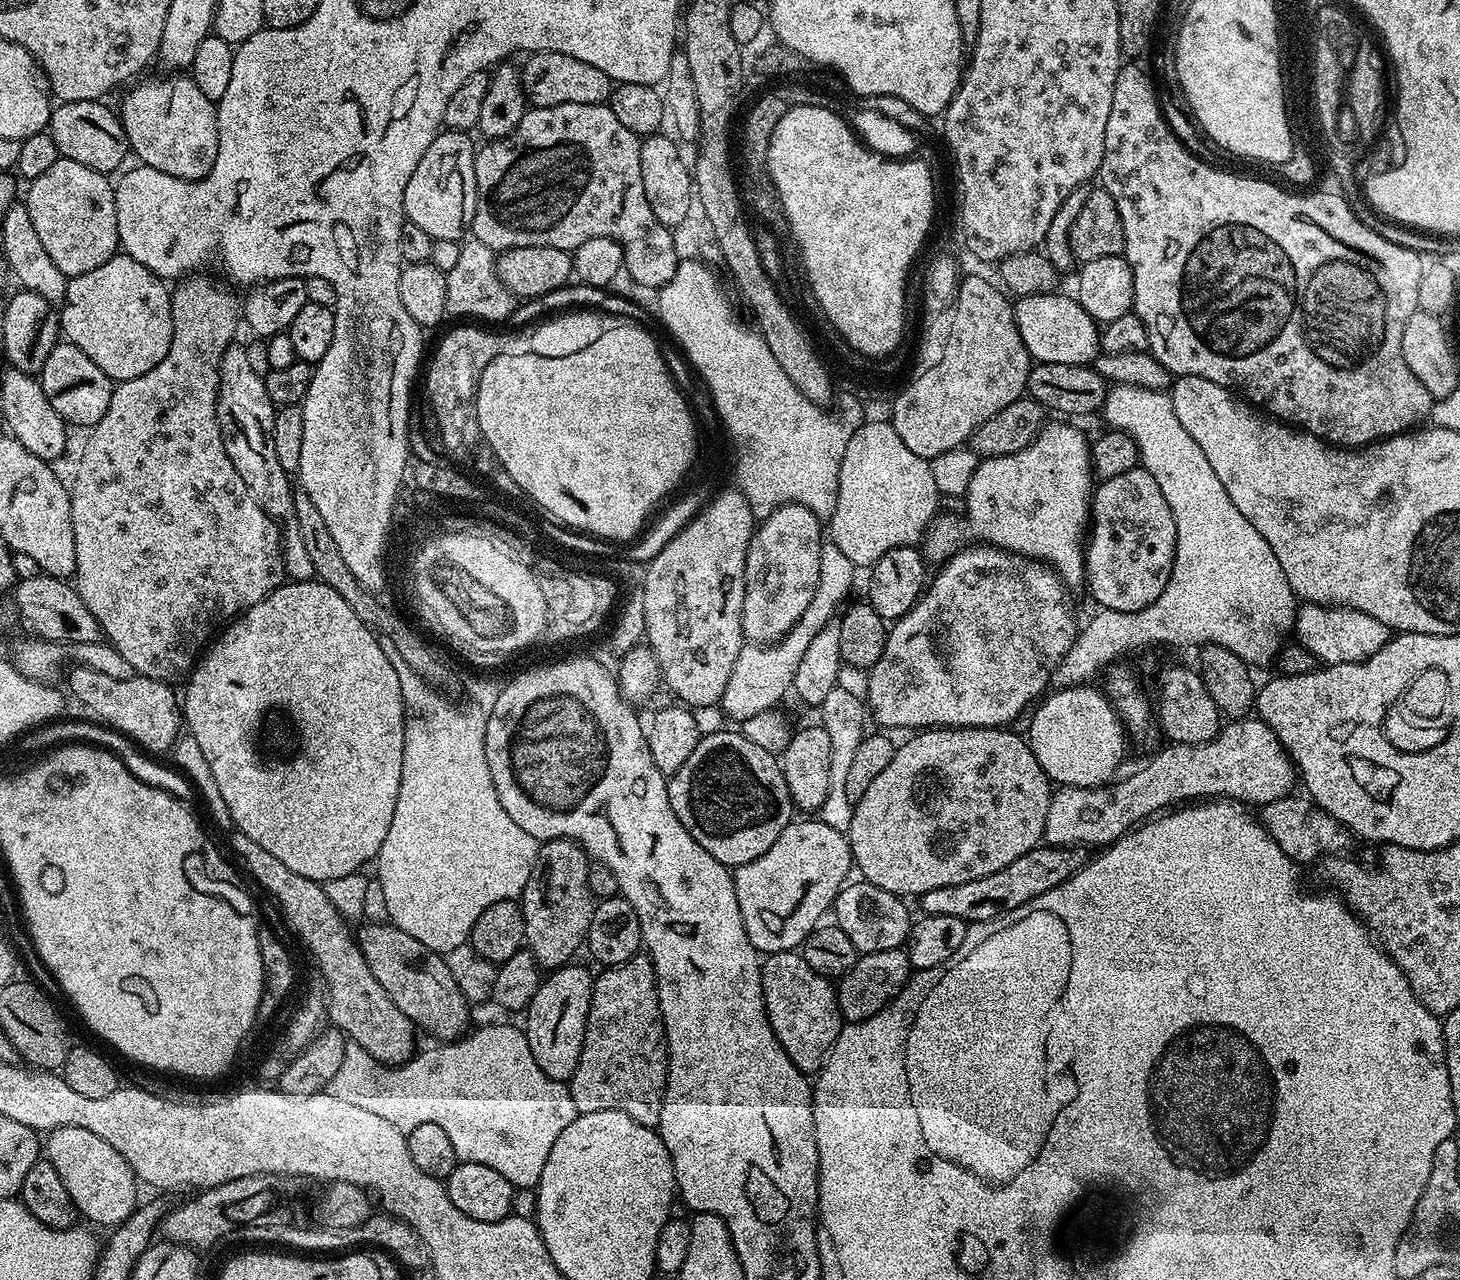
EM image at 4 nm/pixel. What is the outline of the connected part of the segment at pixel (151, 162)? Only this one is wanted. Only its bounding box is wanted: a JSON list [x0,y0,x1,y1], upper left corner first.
[118,75,218,180]

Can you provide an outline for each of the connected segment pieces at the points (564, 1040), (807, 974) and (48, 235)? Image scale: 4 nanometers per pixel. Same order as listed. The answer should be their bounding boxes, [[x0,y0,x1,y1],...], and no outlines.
[[526,962,593,1081],[760,950,842,1074],[26,158,120,278]]

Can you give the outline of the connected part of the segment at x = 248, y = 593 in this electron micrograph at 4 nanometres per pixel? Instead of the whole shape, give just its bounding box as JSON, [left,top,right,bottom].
[70,274,286,682]

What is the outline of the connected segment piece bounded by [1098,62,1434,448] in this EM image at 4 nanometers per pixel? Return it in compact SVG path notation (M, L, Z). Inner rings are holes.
M1121 63L1120 73L1114 82L1114 103L1110 106L1110 119L1106 121L1106 150L1102 154L1098 180L1110 194L1110 198L1114 198L1118 214L1122 218L1123 257L1134 274L1132 307L1136 316L1142 318L1142 326L1146 326L1148 352L1173 377L1197 376L1218 382L1218 386L1239 394L1257 409L1289 426L1309 432L1312 436L1319 436L1333 446L1355 448L1375 444L1377 440L1399 436L1427 421L1434 401L1426 386L1422 386L1422 382L1414 378L1410 366L1406 366L1406 358L1402 358L1402 330L1406 330L1410 314L1414 314L1419 306L1419 283L1424 274L1421 253L1398 246L1385 236L1374 234L1372 228L1364 226L1351 213L1343 195L1312 192L1309 196L1299 196L1296 192L1287 192L1286 189L1271 184L1271 179L1255 180L1249 176L1226 174L1222 170L1214 170L1214 166L1206 166L1206 162L1198 162L1198 158L1194 158L1190 150L1183 148L1182 142L1178 142L1178 138L1174 138L1174 134L1168 129L1153 77L1148 77L1136 64L1139 63Z

